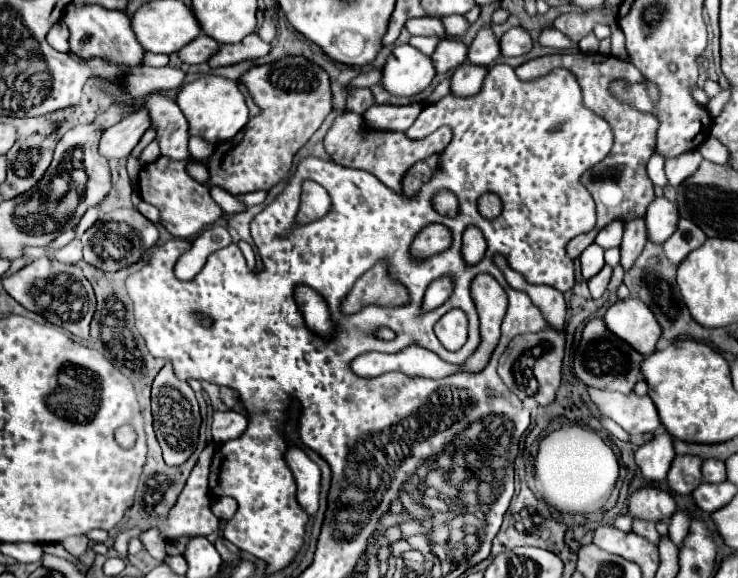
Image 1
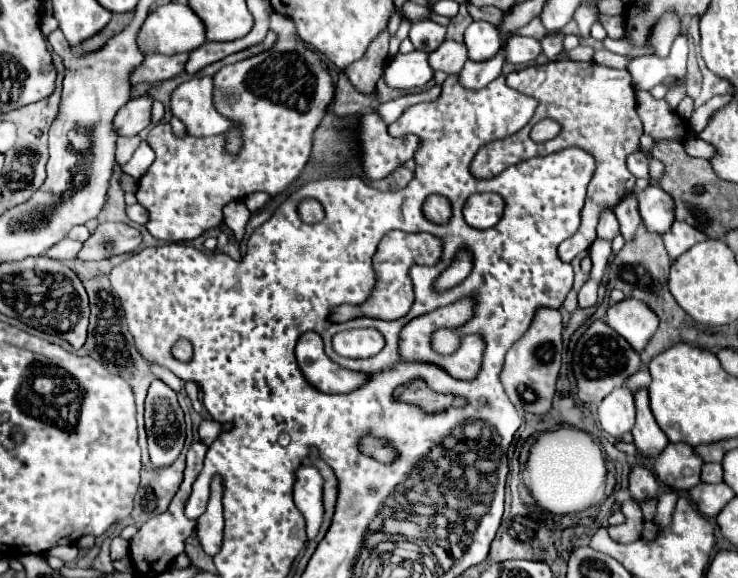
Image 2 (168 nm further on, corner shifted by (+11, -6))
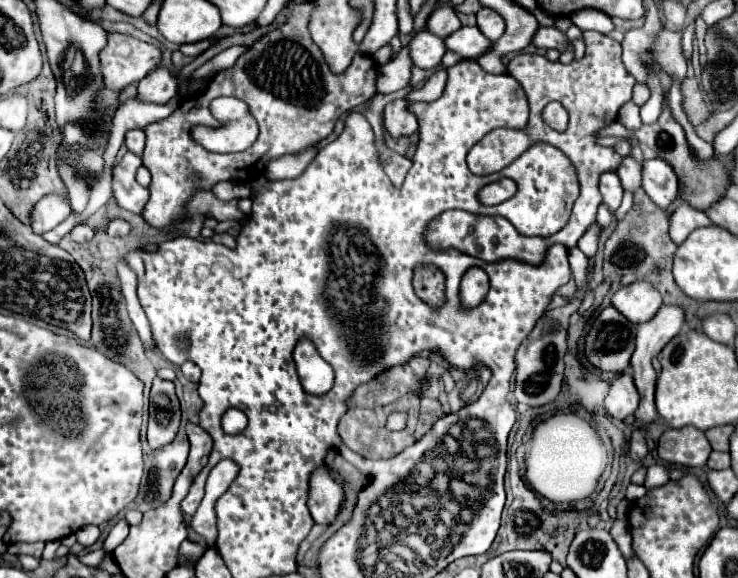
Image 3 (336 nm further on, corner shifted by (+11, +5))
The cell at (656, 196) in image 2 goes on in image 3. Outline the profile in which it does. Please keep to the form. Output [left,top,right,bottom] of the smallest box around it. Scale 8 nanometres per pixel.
[642,158,678,210]

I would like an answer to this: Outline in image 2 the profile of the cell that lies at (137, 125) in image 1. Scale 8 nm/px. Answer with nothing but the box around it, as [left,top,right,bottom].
[114,95,152,135]

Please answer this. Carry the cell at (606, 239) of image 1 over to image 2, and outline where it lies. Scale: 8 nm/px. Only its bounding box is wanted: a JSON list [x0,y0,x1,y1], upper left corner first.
[598,209,618,239]

